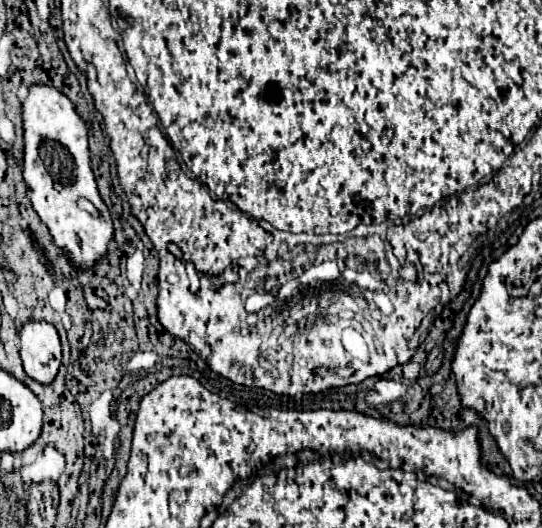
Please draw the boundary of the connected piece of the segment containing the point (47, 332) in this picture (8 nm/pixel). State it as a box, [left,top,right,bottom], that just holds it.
[20,320,60,384]

